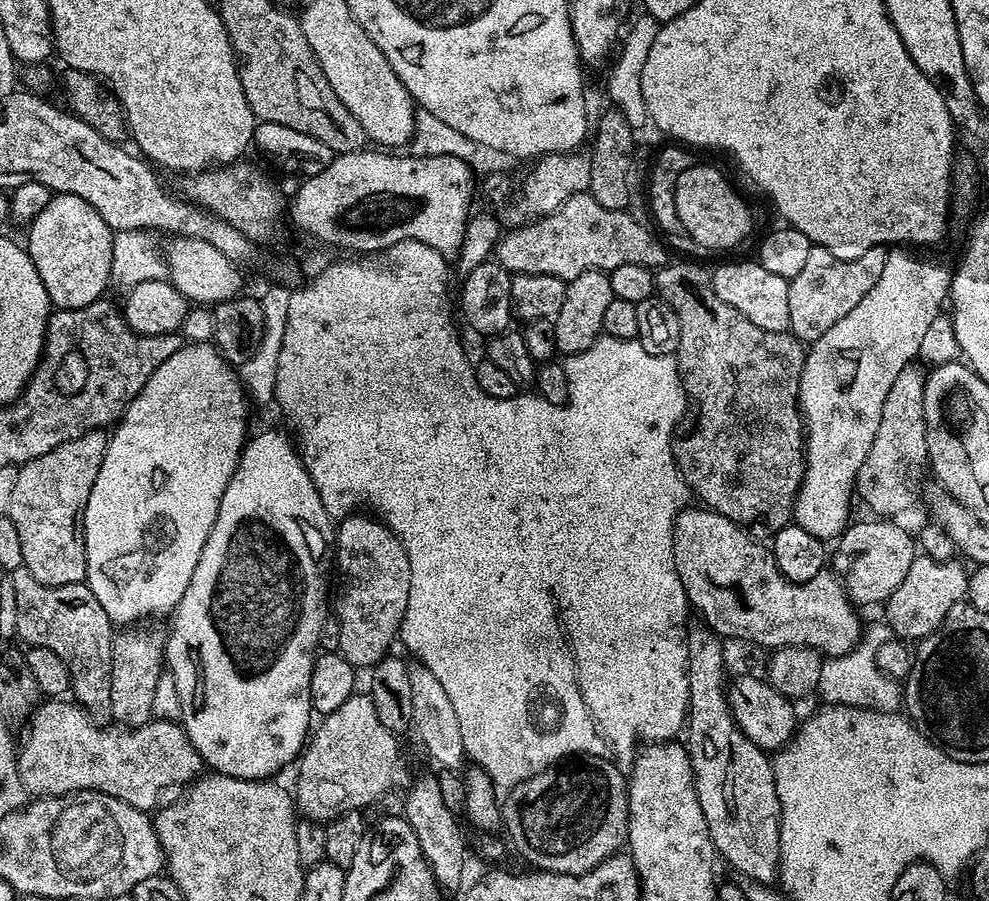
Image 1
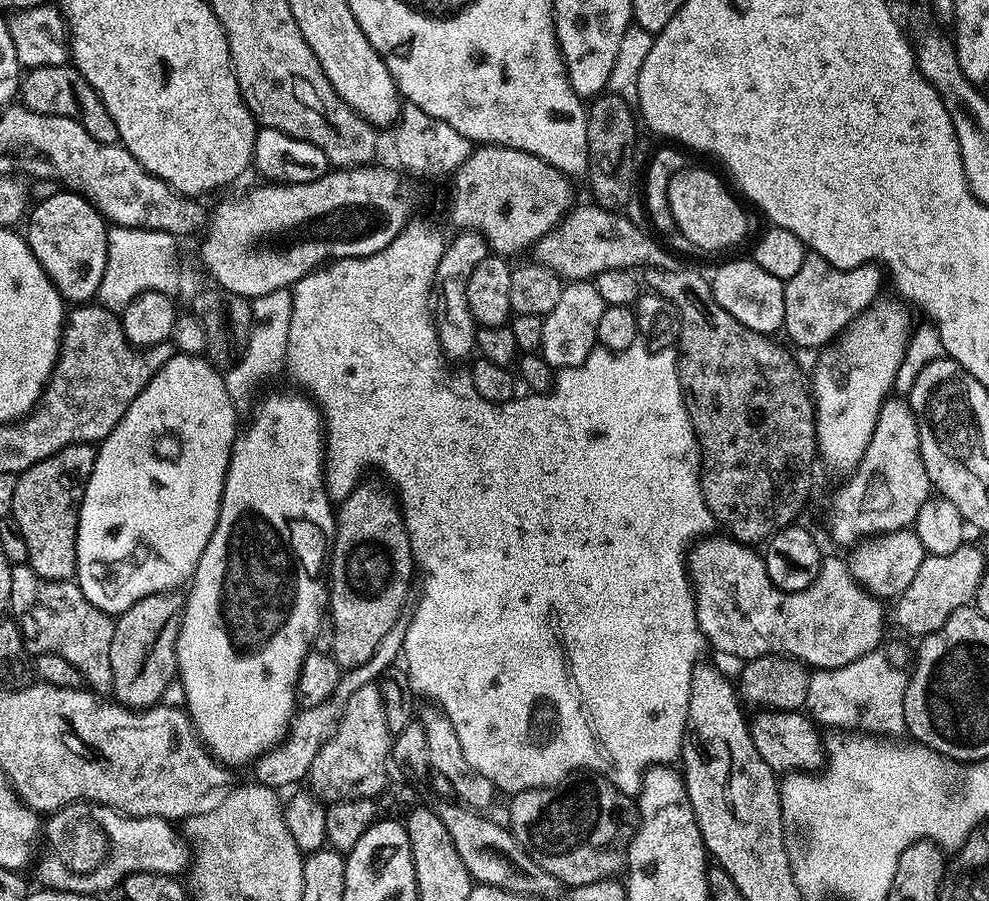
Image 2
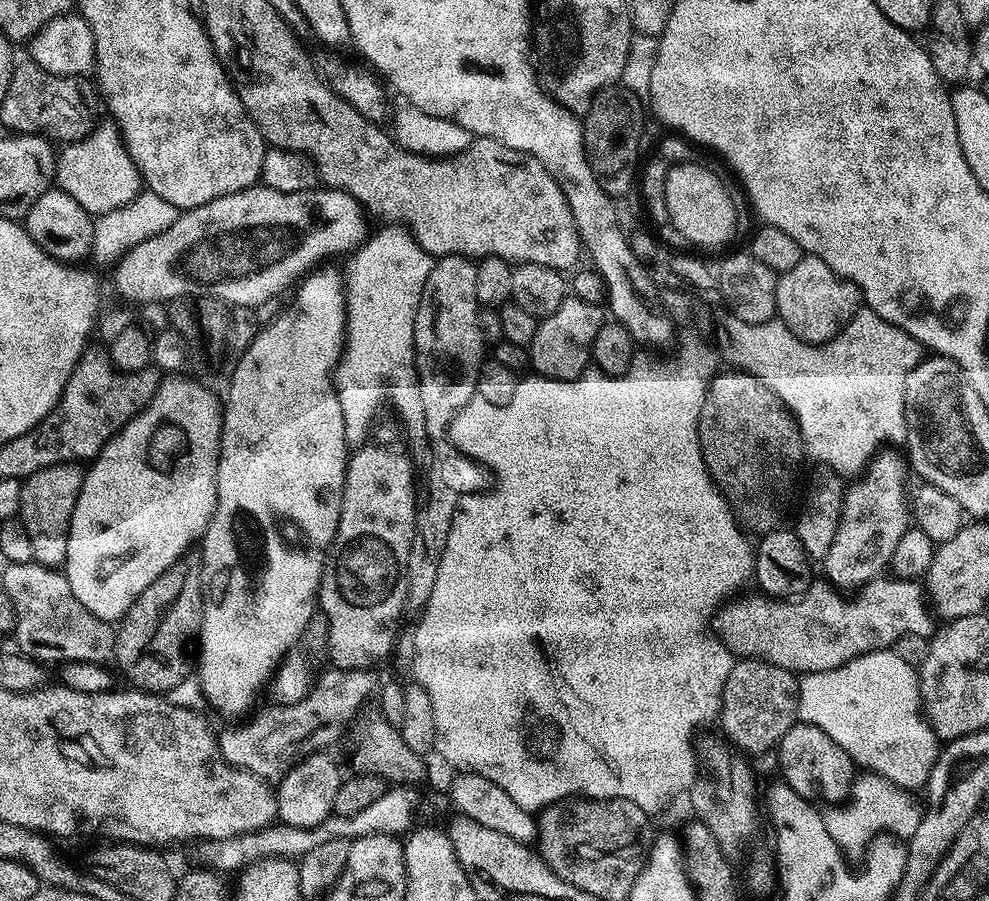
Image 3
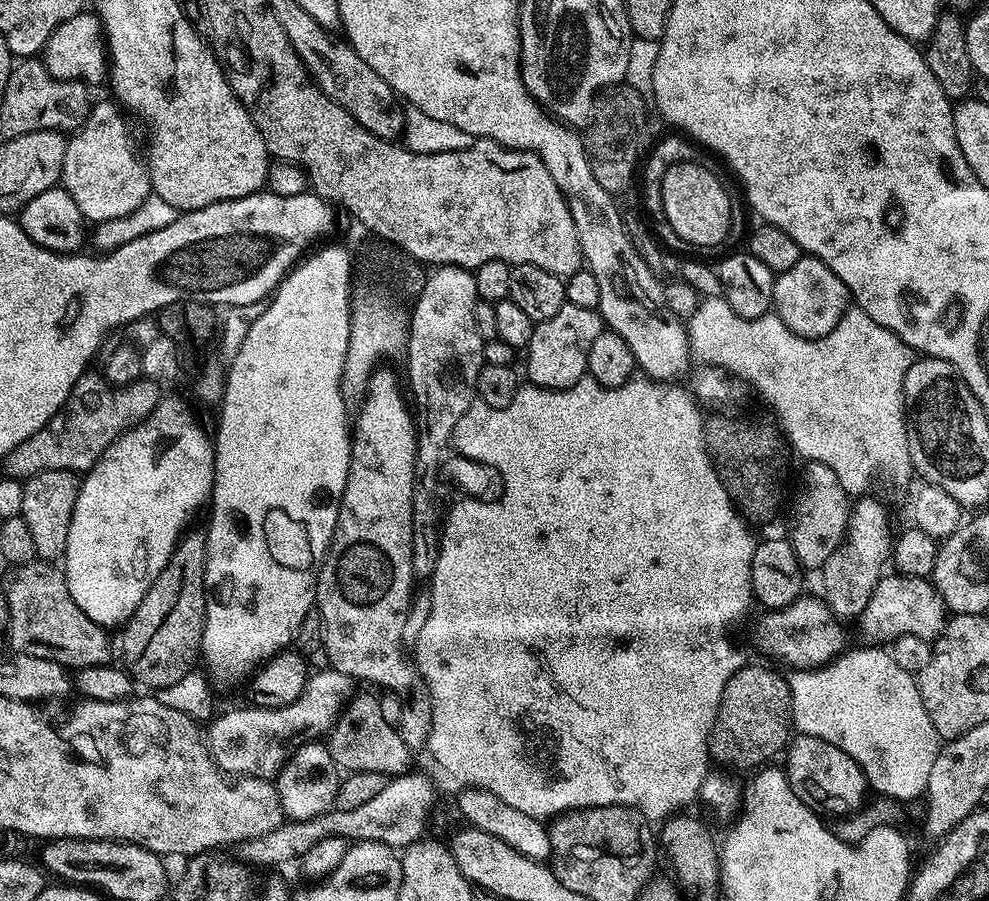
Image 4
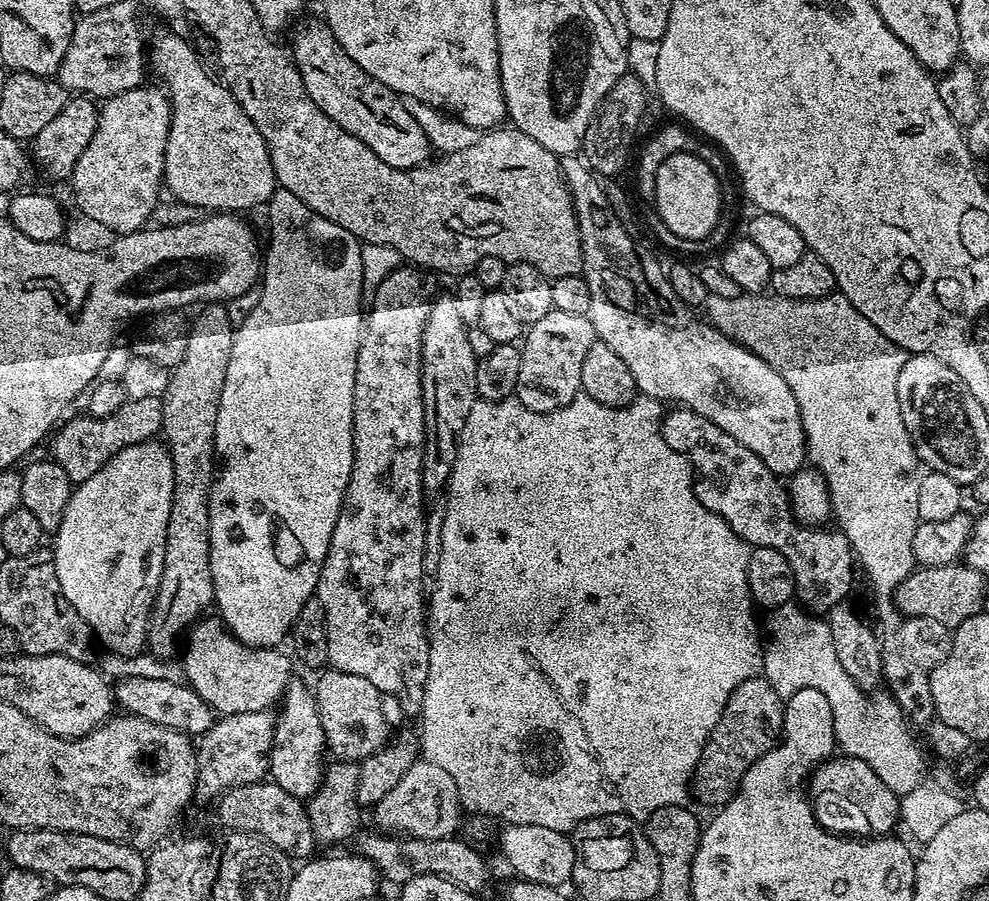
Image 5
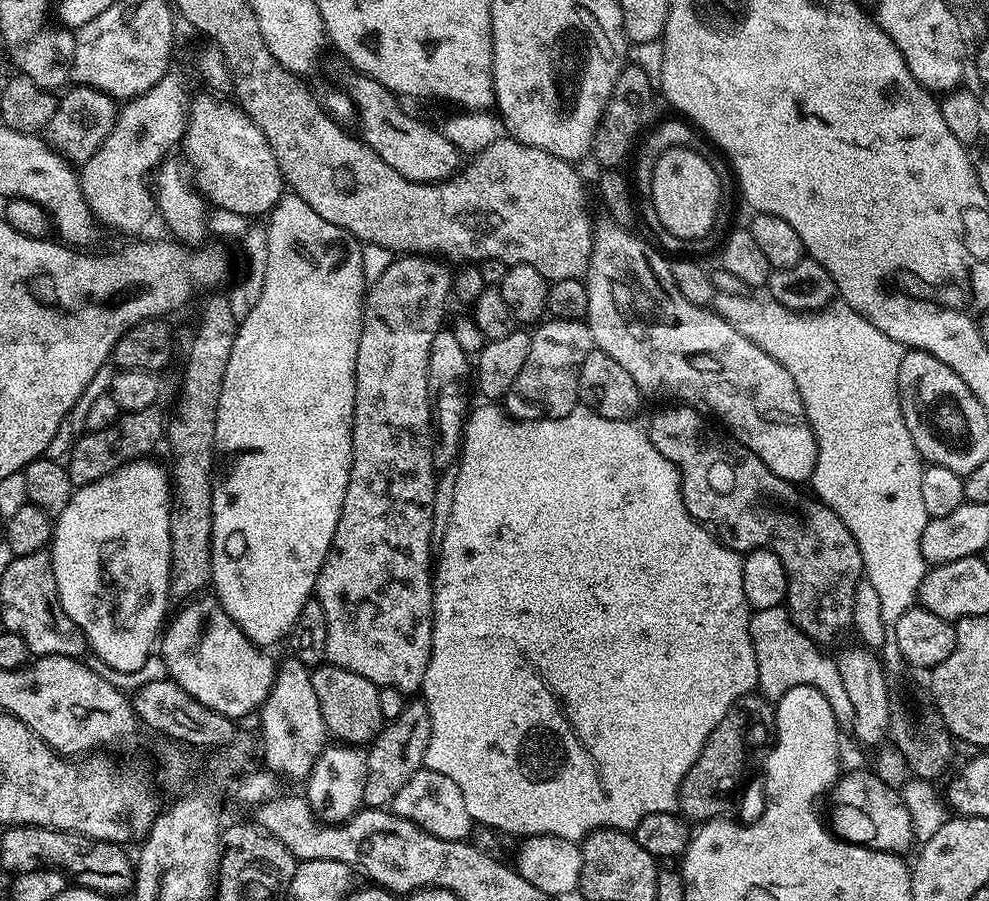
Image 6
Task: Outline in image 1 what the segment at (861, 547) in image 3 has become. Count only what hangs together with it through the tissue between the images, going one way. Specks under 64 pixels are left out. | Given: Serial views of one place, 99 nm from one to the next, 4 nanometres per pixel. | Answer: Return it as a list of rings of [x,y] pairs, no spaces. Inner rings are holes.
[[[919,363],[908,364],[894,378],[886,402],[882,402],[882,422],[878,422],[878,434],[870,446],[866,462],[856,475],[855,495],[868,503],[869,513],[880,518],[896,518],[912,504],[916,496],[916,479],[920,476],[920,463],[928,458],[926,446],[926,418],[924,417],[924,387],[928,377]]]

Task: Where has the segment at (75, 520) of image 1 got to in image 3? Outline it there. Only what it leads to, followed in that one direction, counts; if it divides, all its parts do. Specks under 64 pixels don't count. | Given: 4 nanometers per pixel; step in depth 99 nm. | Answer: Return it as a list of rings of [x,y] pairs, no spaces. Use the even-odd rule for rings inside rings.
[[[79,463],[46,466],[30,474],[22,483],[22,502],[18,517],[30,534],[30,546],[34,546],[34,560],[47,568],[59,569],[66,558],[66,546],[70,534],[70,522],[74,506],[78,506],[78,494],[84,485],[85,469]]]

